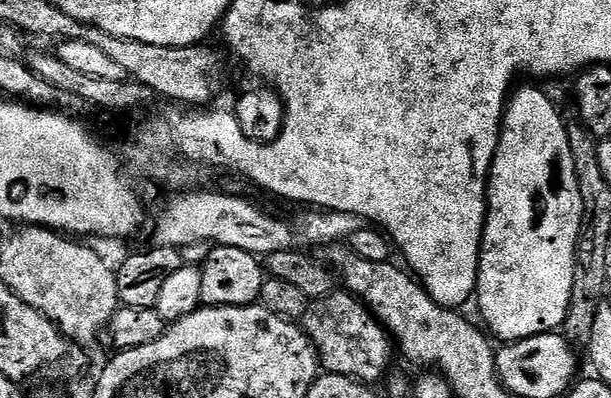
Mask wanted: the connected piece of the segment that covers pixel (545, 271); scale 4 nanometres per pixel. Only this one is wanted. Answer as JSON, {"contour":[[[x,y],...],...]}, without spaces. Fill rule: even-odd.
{"contour":[[[529,84],[522,90],[516,89],[509,100],[501,123],[501,143],[497,146],[497,155],[493,158],[493,173],[489,175],[489,216],[485,219],[485,240],[481,248],[481,268],[477,276],[475,302],[481,305],[484,325],[494,339],[502,338],[505,344],[521,342],[524,338],[539,336],[562,329],[565,318],[570,317],[573,304],[573,288],[579,281],[579,243],[583,238],[581,225],[587,222],[587,198],[581,191],[581,174],[577,171],[577,158],[573,155],[573,142],[569,139],[569,130],[565,127],[565,118],[561,110],[540,90],[540,85]]]}

